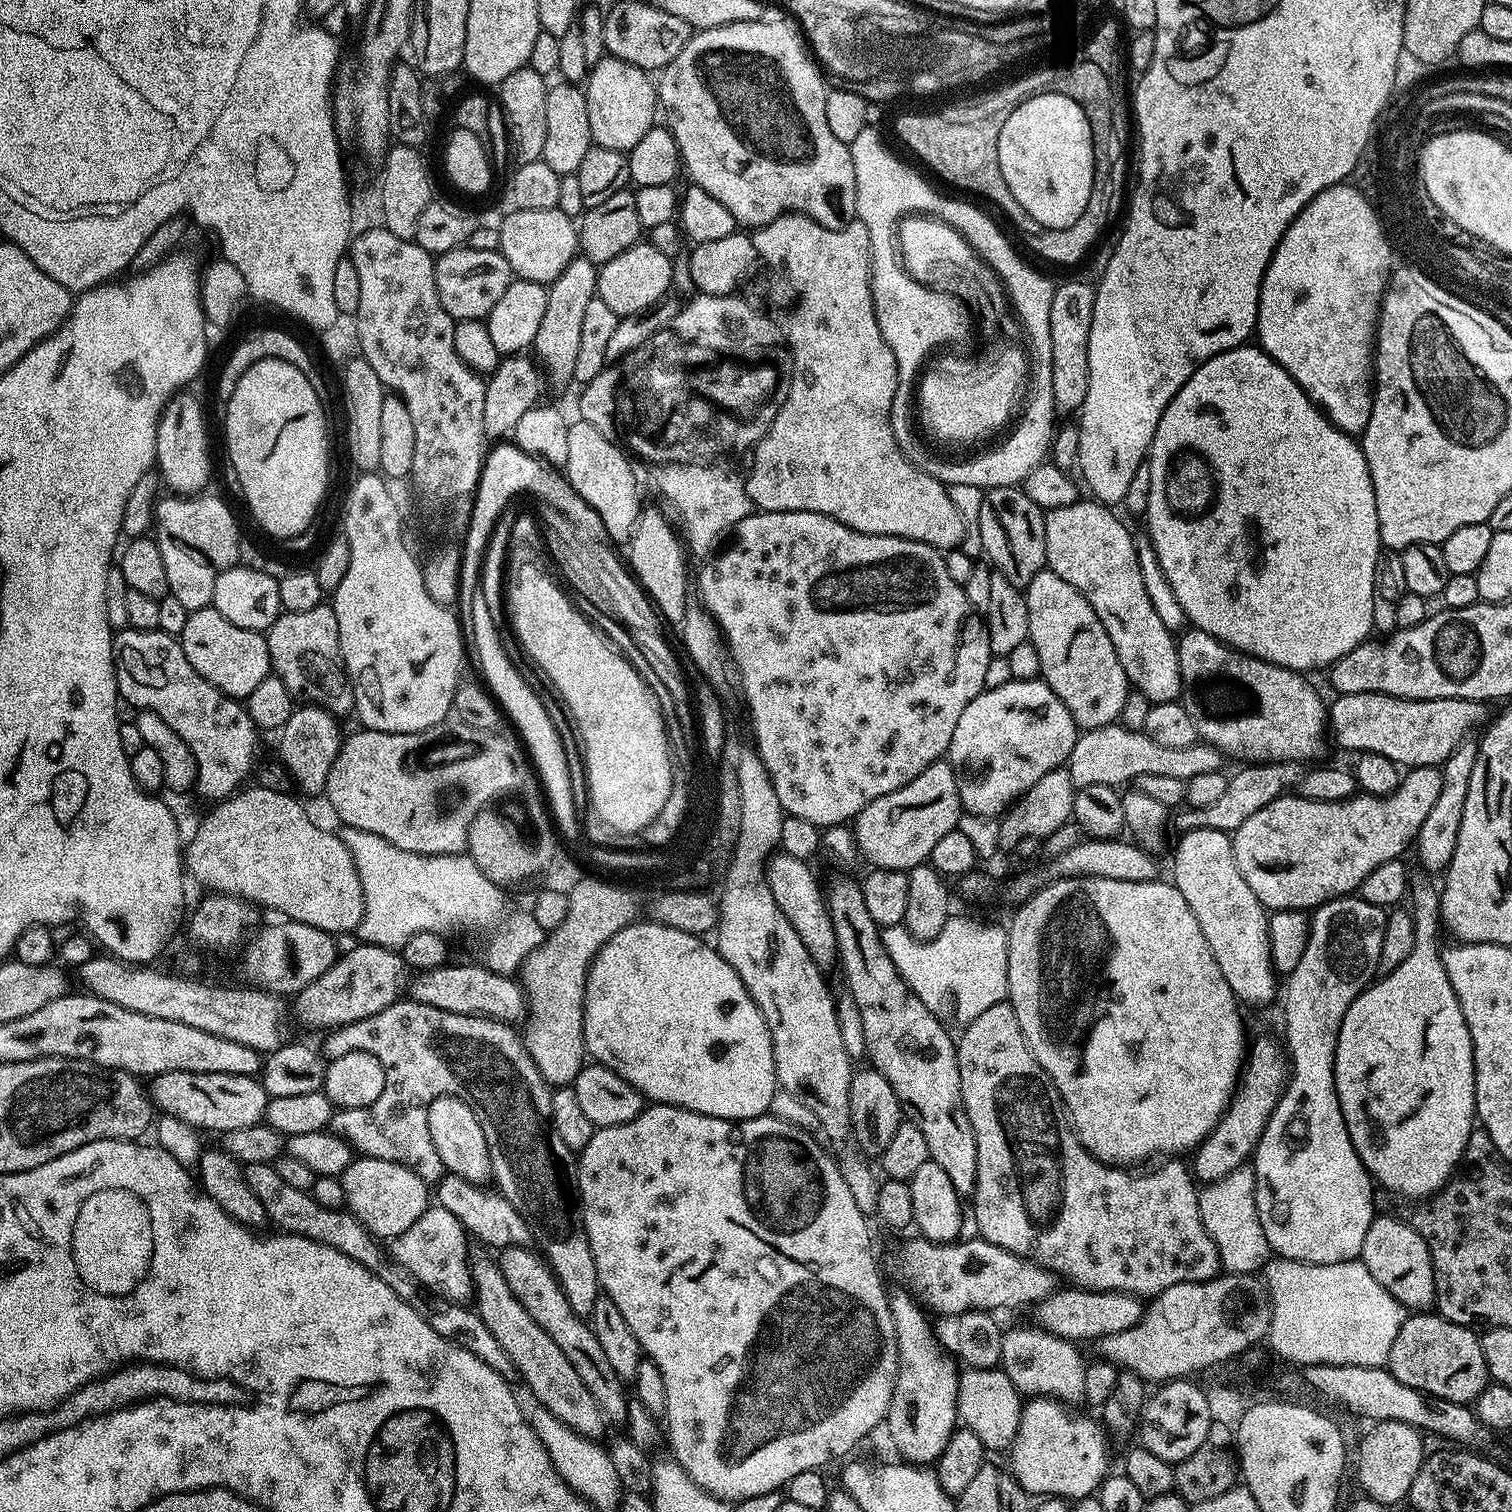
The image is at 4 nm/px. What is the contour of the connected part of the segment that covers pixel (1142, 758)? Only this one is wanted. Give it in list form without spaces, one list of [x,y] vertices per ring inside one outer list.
[[[1117,722],[1081,731],[1074,742],[1074,750],[1068,755],[1066,767],[1074,786],[1079,790],[1099,784],[1121,786],[1127,780],[1128,783],[1134,782],[1142,774],[1158,774],[1187,782],[1198,774],[1221,771],[1224,763],[1224,753],[1219,752],[1213,744],[1197,742],[1190,746],[1161,746],[1142,730],[1132,732]]]

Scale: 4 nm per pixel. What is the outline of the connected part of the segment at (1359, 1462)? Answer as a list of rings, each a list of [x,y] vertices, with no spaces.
[[[1378,1420],[1371,1425],[1372,1428],[1360,1440],[1356,1452],[1354,1448],[1354,1460],[1356,1456],[1356,1478],[1360,1482],[1360,1488],[1365,1497],[1379,1504],[1395,1506],[1396,1503],[1407,1501],[1410,1486],[1414,1486],[1414,1478],[1418,1478],[1418,1470],[1422,1466],[1426,1455],[1424,1448],[1425,1437],[1420,1429],[1410,1426],[1406,1422],[1397,1420]]]

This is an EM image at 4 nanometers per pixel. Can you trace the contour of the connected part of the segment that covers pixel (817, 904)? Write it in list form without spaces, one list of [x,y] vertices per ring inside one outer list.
[[[776,854],[766,865],[766,879],[770,886],[770,894],[774,894],[774,902],[778,902],[778,910],[786,914],[790,926],[798,930],[798,938],[802,938],[802,946],[810,950],[814,962],[821,966],[837,959],[836,935],[832,919],[828,913],[828,901],[825,893],[820,893],[820,886],[812,874],[813,865],[807,860],[790,858],[783,854]]]

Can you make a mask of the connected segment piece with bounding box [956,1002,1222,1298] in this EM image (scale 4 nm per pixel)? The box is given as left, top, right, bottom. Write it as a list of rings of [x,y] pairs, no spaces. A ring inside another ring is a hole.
[[[1005,1002],[998,1006],[990,1006],[983,1014],[978,1014],[974,1022],[963,1025],[961,1036],[958,1036],[956,1057],[958,1058],[958,1078],[962,1082],[962,1102],[966,1114],[970,1118],[970,1126],[974,1130],[974,1142],[978,1146],[978,1178],[976,1192],[970,1198],[970,1212],[976,1215],[976,1228],[979,1239],[990,1242],[994,1246],[1002,1246],[1002,1250],[1010,1250],[1019,1256],[1027,1256],[1036,1264],[1049,1268],[1057,1277],[1064,1276],[1069,1285],[1086,1288],[1090,1292],[1129,1292],[1132,1296],[1154,1298],[1162,1294],[1162,1290],[1170,1290],[1170,1286],[1178,1286],[1178,1282],[1204,1282],[1221,1275],[1220,1255],[1218,1246],[1214,1246],[1214,1238],[1206,1230],[1200,1213],[1200,1192],[1197,1181],[1183,1159],[1168,1158],[1157,1168],[1149,1172],[1144,1170],[1125,1170],[1120,1166],[1103,1164],[1084,1149],[1076,1136],[1076,1129],[1070,1123],[1070,1117],[1064,1107],[1058,1090],[1052,1080],[1038,1066],[1034,1054],[1026,1046],[1026,1038],[1022,1034],[1022,1026],[1018,1026],[1018,1014],[1014,1014],[1012,1005]]]

